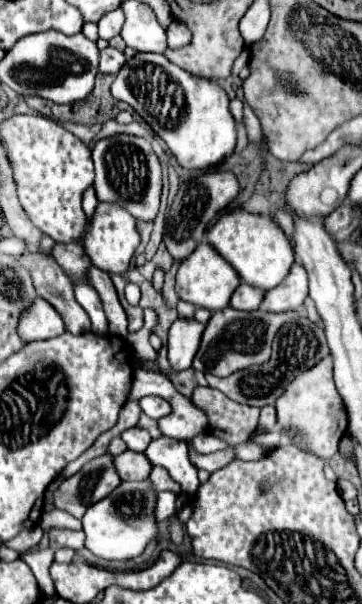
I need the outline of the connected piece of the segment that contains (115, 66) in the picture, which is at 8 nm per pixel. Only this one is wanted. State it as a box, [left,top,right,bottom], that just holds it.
[100,46,126,74]

